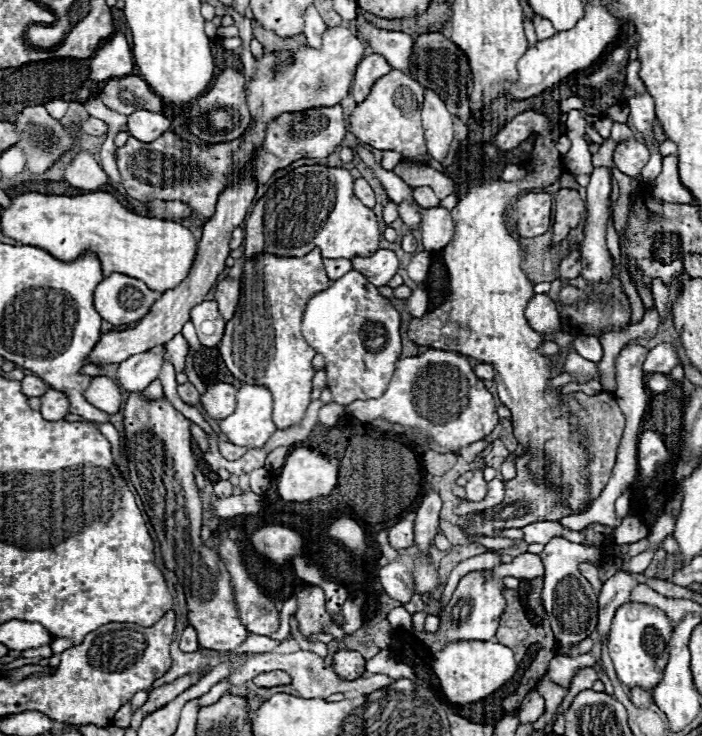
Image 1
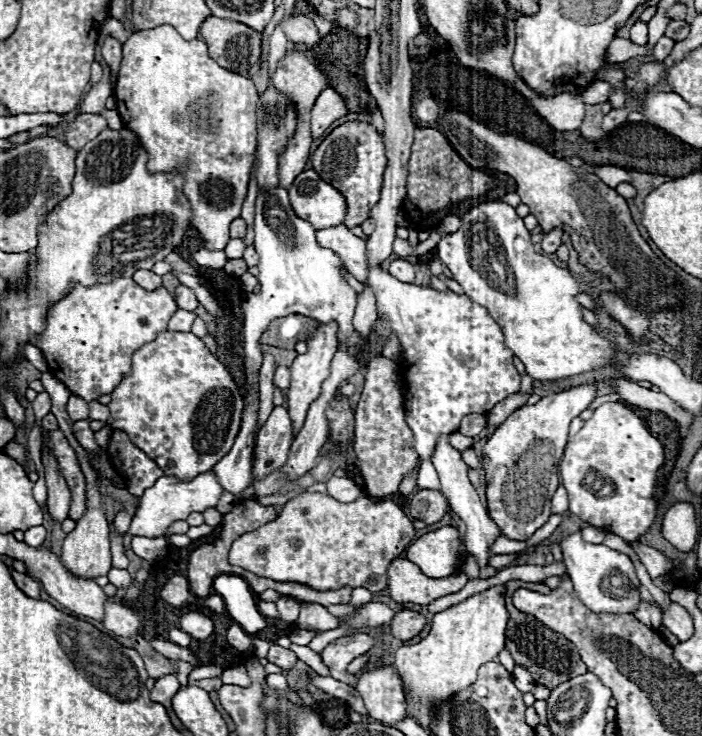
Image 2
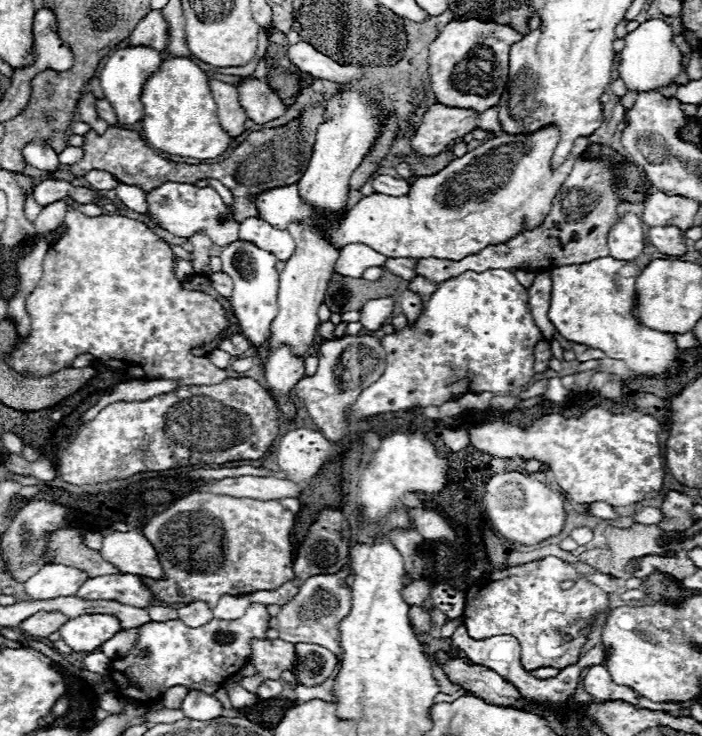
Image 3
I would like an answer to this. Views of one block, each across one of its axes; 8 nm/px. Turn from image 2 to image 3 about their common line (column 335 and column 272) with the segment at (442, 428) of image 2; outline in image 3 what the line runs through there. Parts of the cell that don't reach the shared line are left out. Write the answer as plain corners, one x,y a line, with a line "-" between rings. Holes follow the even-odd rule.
248,218
240,224
240,240
250,240
268,252
274,252
278,260
288,260
294,254
294,240
286,230
278,230
260,218

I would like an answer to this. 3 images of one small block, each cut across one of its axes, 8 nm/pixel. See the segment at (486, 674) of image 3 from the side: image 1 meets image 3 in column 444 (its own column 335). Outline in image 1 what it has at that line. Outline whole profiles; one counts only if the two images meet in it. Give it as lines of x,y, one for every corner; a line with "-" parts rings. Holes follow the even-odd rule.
340,650
334,654
334,672
342,680
356,680
364,674
364,658
358,652

